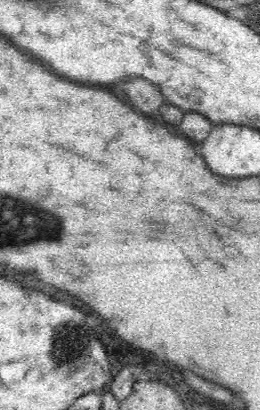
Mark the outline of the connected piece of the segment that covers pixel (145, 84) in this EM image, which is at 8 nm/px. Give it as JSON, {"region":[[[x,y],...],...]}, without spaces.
{"region":[[[129,79],[123,83],[125,93],[129,97],[129,105],[143,113],[157,113],[164,105],[164,96],[160,88],[147,79]]]}

